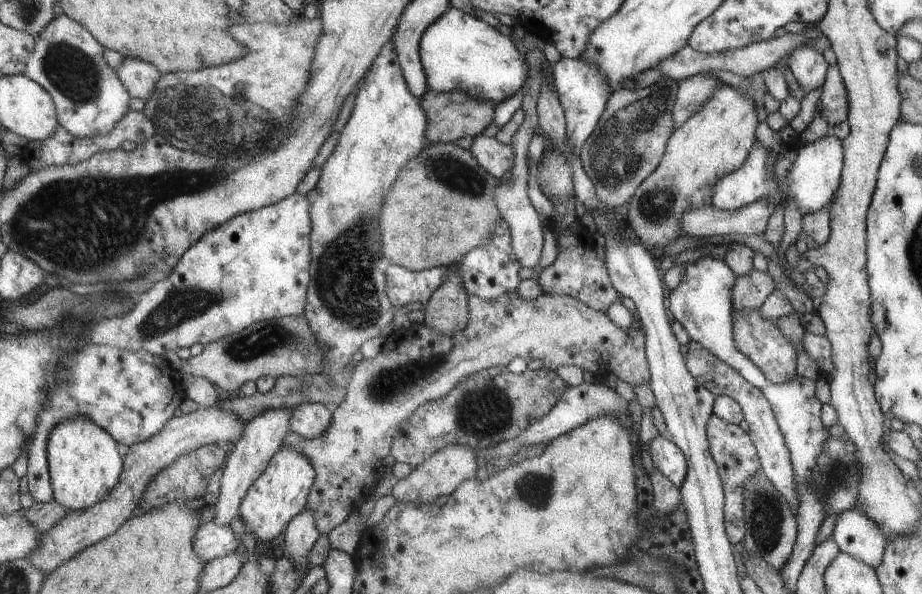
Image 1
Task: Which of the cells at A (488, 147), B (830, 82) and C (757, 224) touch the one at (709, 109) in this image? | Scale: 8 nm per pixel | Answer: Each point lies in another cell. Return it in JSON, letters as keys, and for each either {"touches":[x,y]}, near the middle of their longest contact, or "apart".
{"A":"apart","B":"apart","C":{"touches":[694,208]}}

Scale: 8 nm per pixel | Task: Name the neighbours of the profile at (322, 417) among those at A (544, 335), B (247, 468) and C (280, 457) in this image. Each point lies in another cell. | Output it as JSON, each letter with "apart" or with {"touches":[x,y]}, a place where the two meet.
{"A":{"touches":[316,435]},"B":{"touches":[288,419]},"C":"apart"}

